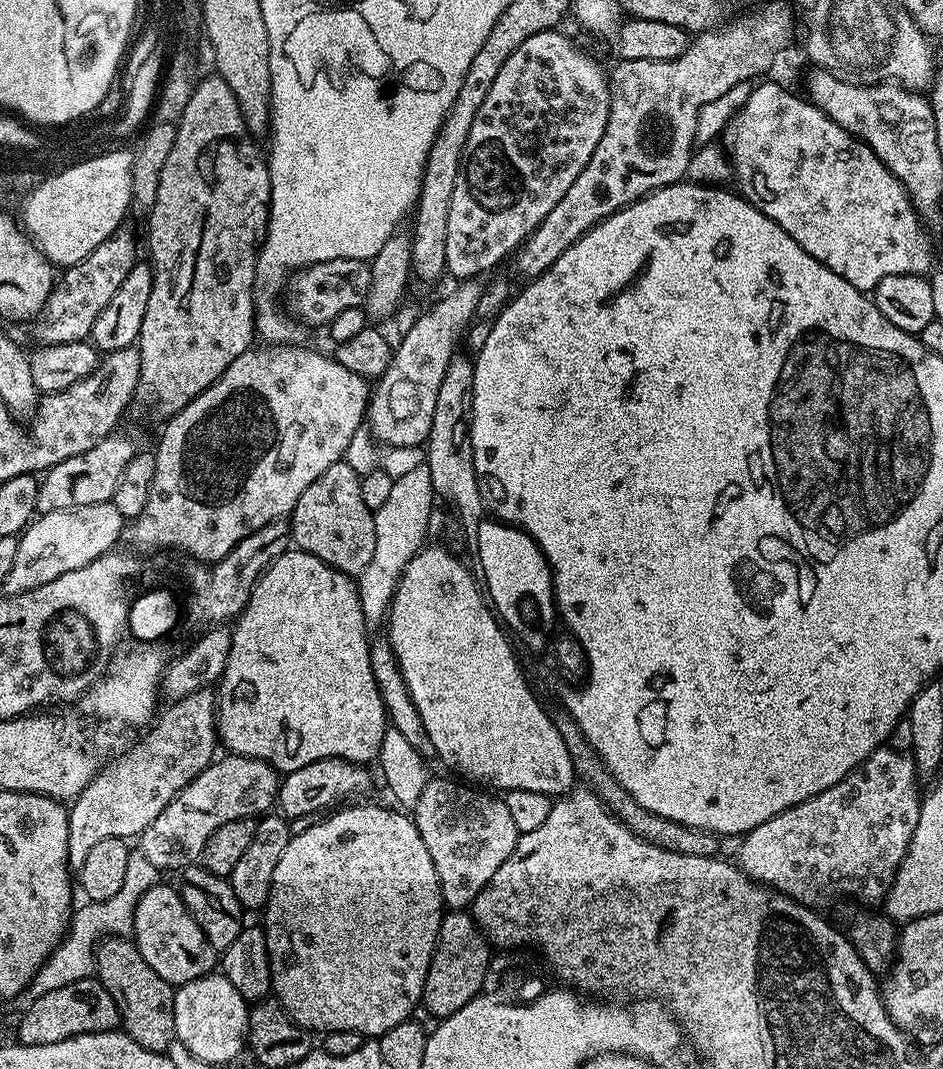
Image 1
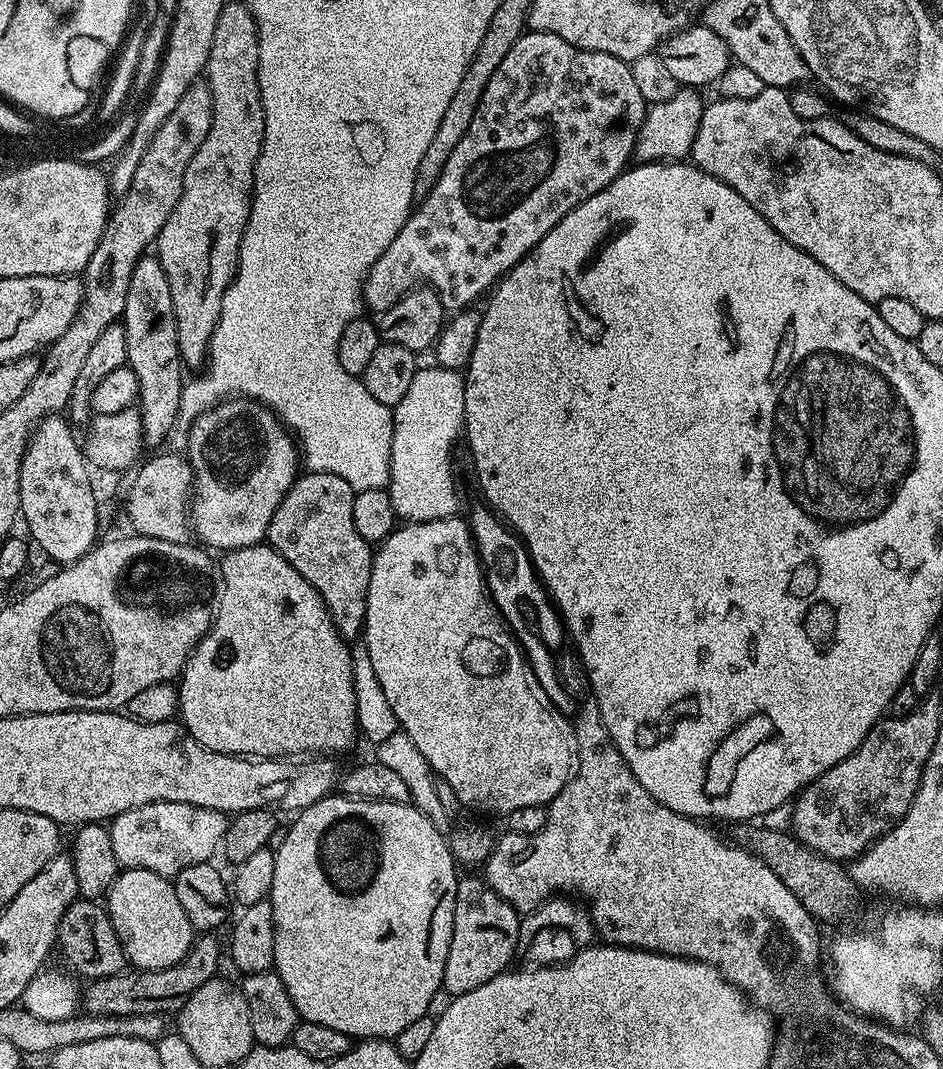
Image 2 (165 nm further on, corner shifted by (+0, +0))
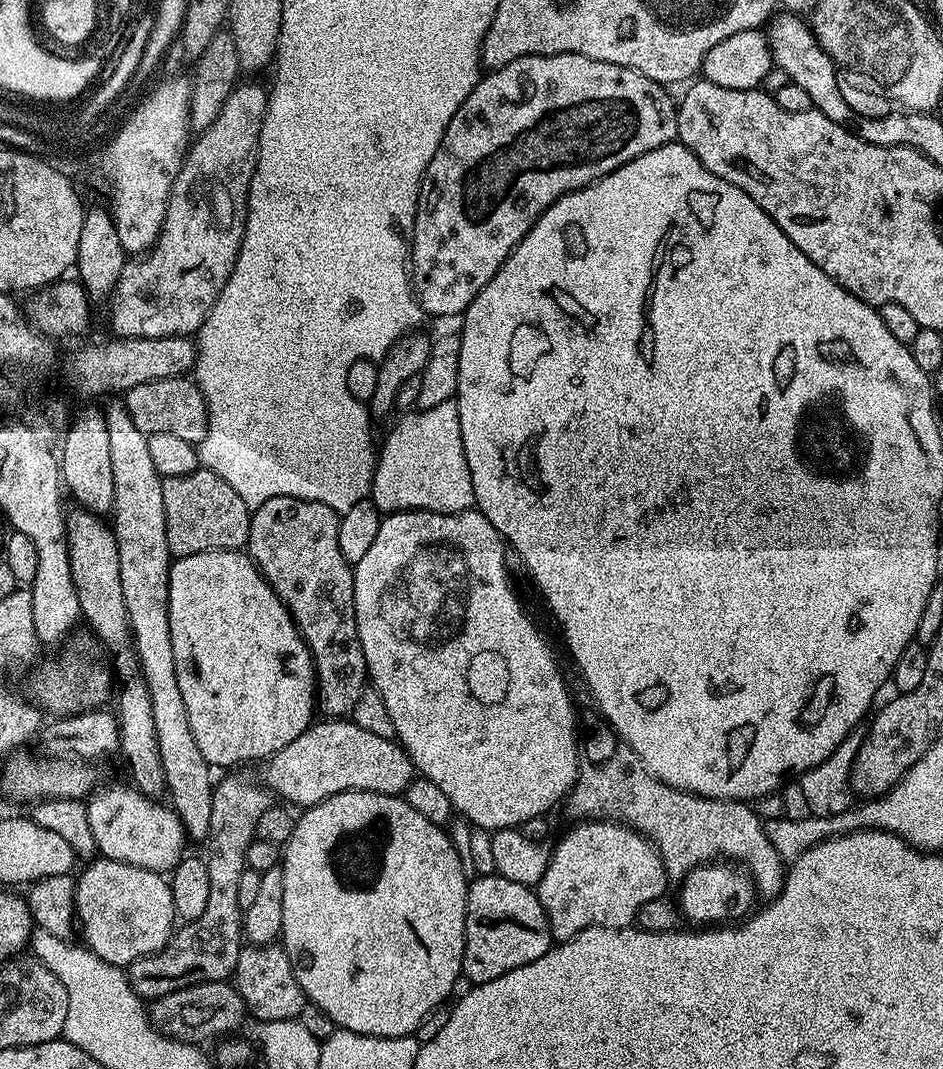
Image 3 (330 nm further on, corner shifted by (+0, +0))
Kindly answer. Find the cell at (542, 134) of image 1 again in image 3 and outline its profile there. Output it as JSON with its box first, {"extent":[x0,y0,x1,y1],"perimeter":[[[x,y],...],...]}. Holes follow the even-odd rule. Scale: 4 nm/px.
{"extent":[410,52,678,317],"perimeter":[[[567,52],[566,54],[546,54],[545,56],[519,56],[501,68],[491,69],[481,75],[480,81],[470,90],[466,102],[458,106],[454,118],[450,118],[450,126],[446,126],[446,134],[442,134],[442,142],[438,150],[434,150],[434,158],[430,158],[430,166],[420,184],[420,197],[416,221],[410,237],[410,279],[414,299],[429,317],[456,316],[459,317],[470,302],[498,274],[498,270],[506,262],[506,258],[516,249],[518,242],[534,226],[536,217],[541,216],[548,207],[567,192],[573,192],[600,180],[616,168],[621,168],[626,162],[646,154],[663,144],[671,144],[677,139],[678,118],[676,117],[677,101],[667,87],[650,78],[646,74],[638,74],[638,70],[630,70],[626,66],[614,66],[610,62],[598,62],[594,58],[586,58],[582,54]]]}

